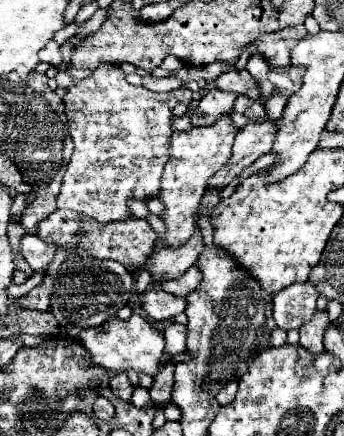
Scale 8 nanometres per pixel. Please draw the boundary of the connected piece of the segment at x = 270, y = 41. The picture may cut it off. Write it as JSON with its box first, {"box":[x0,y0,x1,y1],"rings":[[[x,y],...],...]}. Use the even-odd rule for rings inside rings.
{"box":[250,26,306,66],"rings":[[[304,26],[294,28],[282,28],[272,34],[264,34],[258,40],[254,40],[254,48],[250,54],[262,56],[270,66],[288,66],[288,58],[292,52],[292,46],[300,42],[300,38],[306,36]]]}

